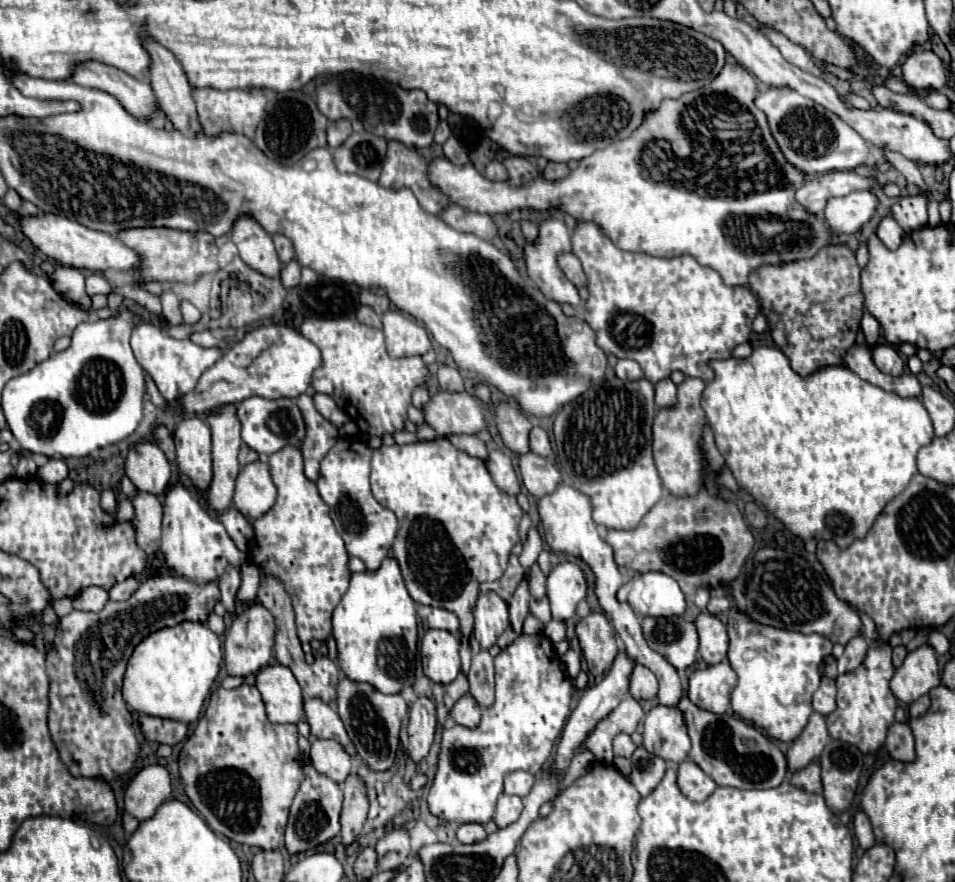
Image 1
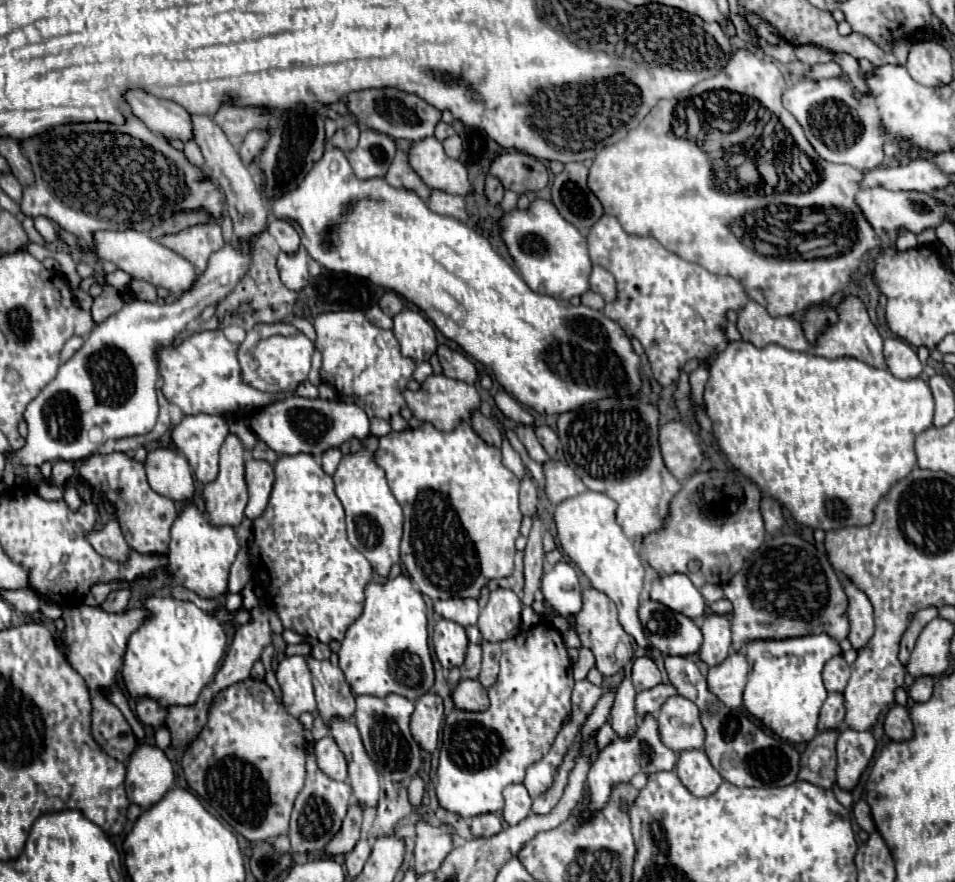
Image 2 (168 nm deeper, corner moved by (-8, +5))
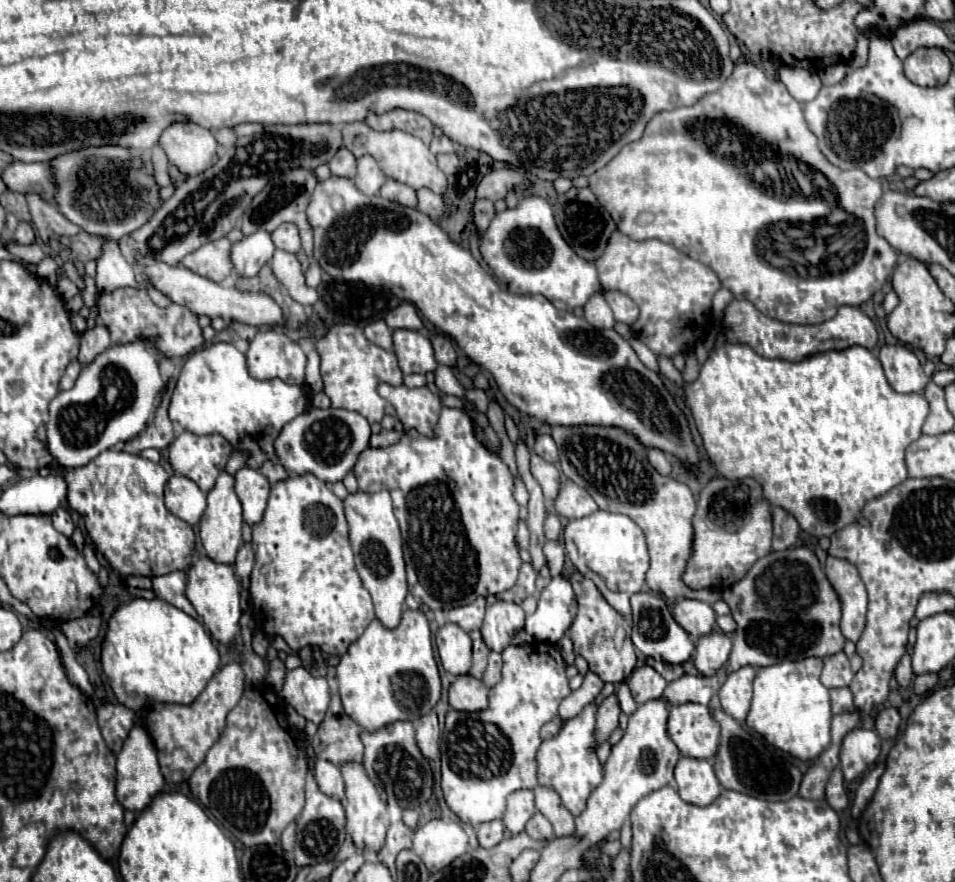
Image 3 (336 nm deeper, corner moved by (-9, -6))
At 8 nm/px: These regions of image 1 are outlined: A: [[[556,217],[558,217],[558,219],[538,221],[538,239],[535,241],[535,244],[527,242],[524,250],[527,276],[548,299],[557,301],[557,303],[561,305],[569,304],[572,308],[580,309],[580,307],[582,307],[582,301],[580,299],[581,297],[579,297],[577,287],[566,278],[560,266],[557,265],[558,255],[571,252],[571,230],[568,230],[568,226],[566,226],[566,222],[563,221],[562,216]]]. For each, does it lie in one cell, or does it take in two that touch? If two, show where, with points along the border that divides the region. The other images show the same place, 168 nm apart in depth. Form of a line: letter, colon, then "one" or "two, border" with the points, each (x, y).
A: one

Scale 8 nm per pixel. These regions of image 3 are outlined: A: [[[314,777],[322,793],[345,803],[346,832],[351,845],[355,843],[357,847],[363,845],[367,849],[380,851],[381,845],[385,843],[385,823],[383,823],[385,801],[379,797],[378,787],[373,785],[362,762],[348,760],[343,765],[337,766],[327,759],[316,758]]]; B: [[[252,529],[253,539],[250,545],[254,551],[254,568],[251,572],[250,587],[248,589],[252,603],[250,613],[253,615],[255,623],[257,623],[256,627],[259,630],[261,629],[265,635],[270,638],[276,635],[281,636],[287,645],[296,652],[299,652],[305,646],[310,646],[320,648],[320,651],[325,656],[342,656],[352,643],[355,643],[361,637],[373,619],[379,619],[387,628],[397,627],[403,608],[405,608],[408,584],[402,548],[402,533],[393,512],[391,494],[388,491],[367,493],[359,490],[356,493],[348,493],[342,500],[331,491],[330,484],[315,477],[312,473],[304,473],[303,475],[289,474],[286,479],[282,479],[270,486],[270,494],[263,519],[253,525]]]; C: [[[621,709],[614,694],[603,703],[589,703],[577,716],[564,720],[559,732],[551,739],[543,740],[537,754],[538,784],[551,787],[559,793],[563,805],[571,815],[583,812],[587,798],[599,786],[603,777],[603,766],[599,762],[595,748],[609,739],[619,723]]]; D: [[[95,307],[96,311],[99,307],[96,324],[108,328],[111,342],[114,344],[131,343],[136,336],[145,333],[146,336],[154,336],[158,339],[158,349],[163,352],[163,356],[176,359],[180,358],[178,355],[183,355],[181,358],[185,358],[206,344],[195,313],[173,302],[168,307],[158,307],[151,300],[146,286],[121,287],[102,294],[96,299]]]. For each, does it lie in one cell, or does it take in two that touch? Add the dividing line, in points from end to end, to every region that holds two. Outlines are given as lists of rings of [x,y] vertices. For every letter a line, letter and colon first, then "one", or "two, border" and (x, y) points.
A: two, border (340, 766), (343, 784), (345, 802)
B: two, border (343, 500), (347, 536), (353, 553), (354, 564), (362, 584), (370, 595), (376, 618)
C: two, border (598, 706), (593, 731), (596, 746)
D: one

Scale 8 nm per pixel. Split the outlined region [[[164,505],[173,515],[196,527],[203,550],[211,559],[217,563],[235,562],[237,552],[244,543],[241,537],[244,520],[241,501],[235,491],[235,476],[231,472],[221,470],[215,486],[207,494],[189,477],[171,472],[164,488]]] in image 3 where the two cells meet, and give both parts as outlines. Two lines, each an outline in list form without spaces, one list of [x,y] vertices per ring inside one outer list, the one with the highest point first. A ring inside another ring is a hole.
[[[221,470],[215,486],[206,494],[206,502],[205,512],[196,527],[197,536],[203,542],[204,552],[211,556],[211,559],[217,563],[232,564],[244,543],[241,537],[244,520],[241,501],[235,491],[235,476],[231,475],[231,472]]]
[[[171,472],[164,488],[164,505],[176,517],[197,527],[207,505],[206,494],[189,477]]]

